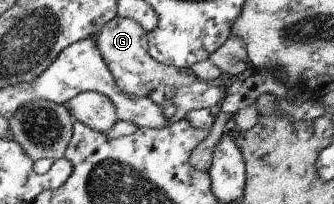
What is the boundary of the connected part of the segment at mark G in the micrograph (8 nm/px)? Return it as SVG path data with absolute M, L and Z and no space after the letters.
M116 16L111 19L97 35L98 49L113 75L116 85L132 97L148 97L156 87L186 86L197 80L190 68L180 69L156 61L148 53L148 37L144 28L132 19Z

